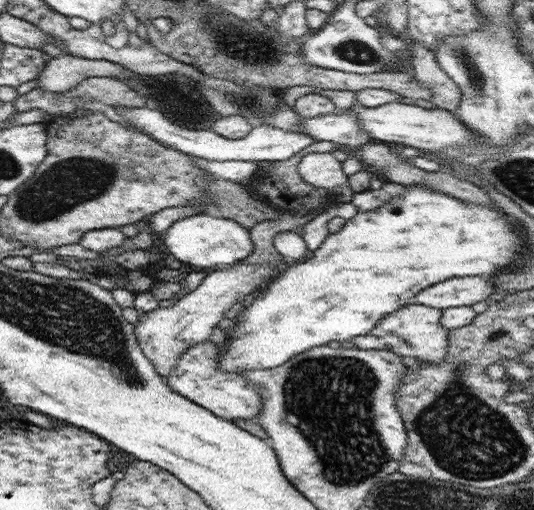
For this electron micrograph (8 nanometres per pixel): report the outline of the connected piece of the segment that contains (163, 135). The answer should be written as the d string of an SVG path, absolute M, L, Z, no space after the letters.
M146 106L138 108L115 107L115 111L118 115L122 115L124 119L128 119L134 127L138 127L140 131L150 135L152 139L159 141L161 144L211 161L280 162L291 158L315 142L315 139L309 134L284 131L268 124L266 121L254 125L250 133L242 139L228 139L218 135L213 129L192 129L180 126L168 119L163 113L160 113L158 109L149 109Z

